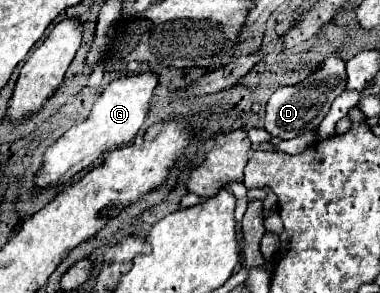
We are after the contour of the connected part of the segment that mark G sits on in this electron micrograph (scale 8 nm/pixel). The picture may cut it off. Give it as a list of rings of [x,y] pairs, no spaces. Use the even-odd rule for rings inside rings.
[[[145,71],[137,75],[125,75],[113,81],[103,95],[97,99],[93,105],[93,111],[89,119],[81,125],[75,125],[63,133],[61,139],[57,139],[45,153],[43,157],[43,167],[39,169],[35,177],[35,185],[45,187],[45,185],[61,185],[69,181],[75,173],[81,169],[89,167],[99,159],[99,153],[105,153],[109,149],[127,145],[141,125],[145,123],[149,111],[151,111],[151,101],[153,101],[153,91],[159,85],[159,75]]]

